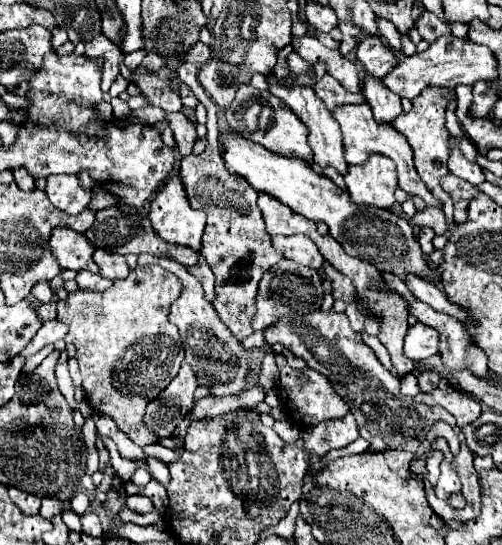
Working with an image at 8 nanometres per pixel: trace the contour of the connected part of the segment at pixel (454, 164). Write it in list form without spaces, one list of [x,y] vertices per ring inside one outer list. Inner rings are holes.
[[[452,148],[450,150],[450,158],[448,158],[448,170],[450,174],[478,186],[482,184],[486,178],[482,174],[482,168],[476,164],[476,162],[470,162],[464,158],[464,154],[458,150],[458,148]]]

